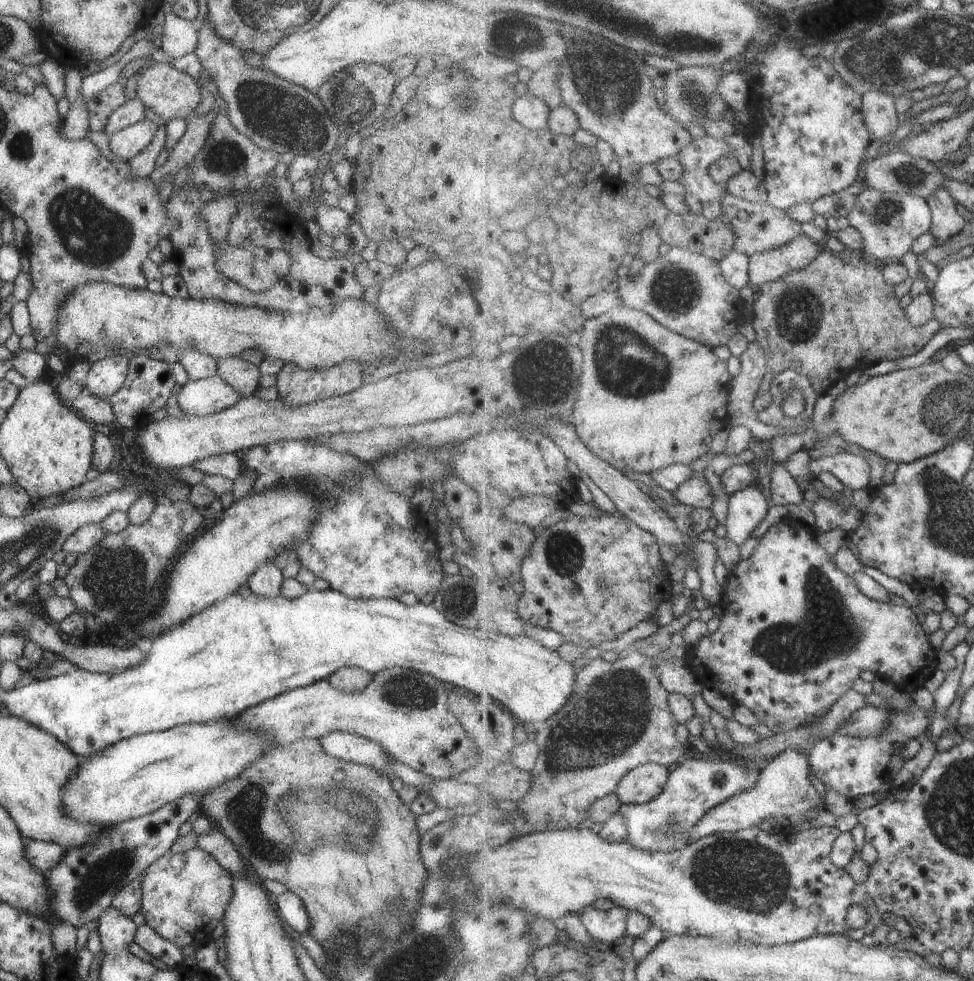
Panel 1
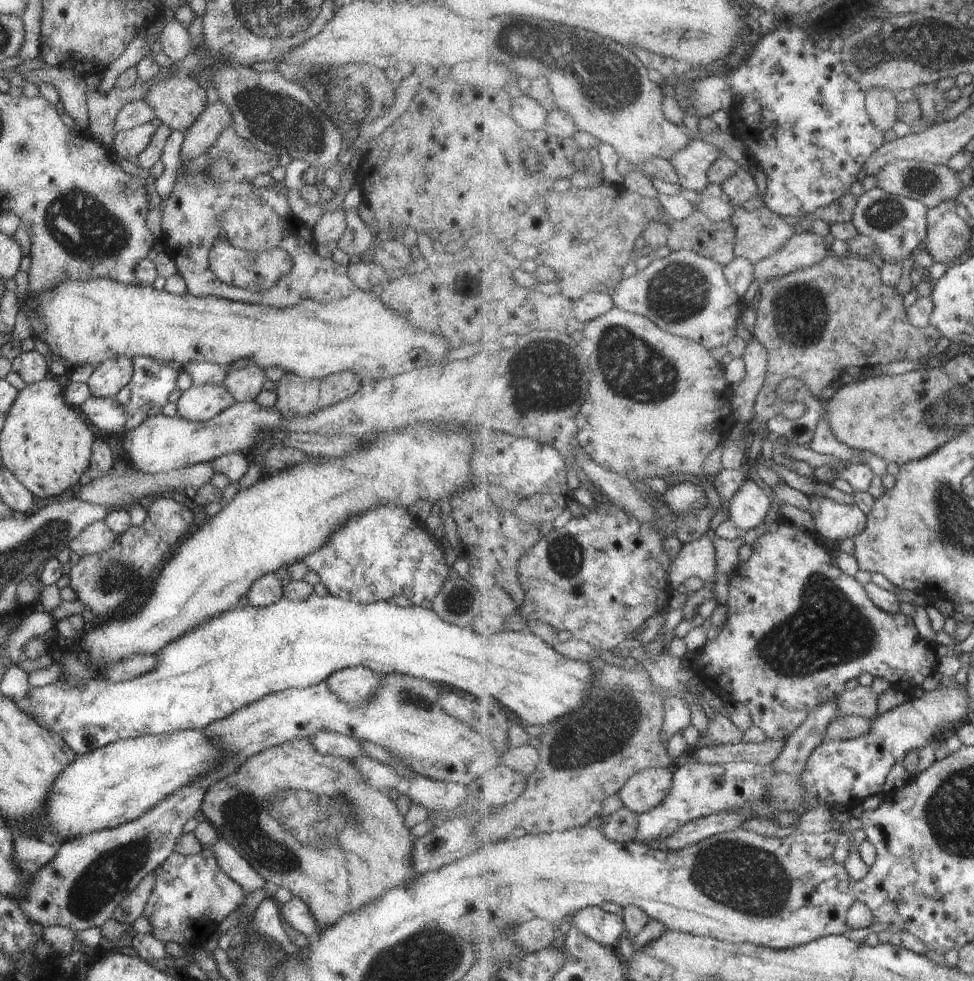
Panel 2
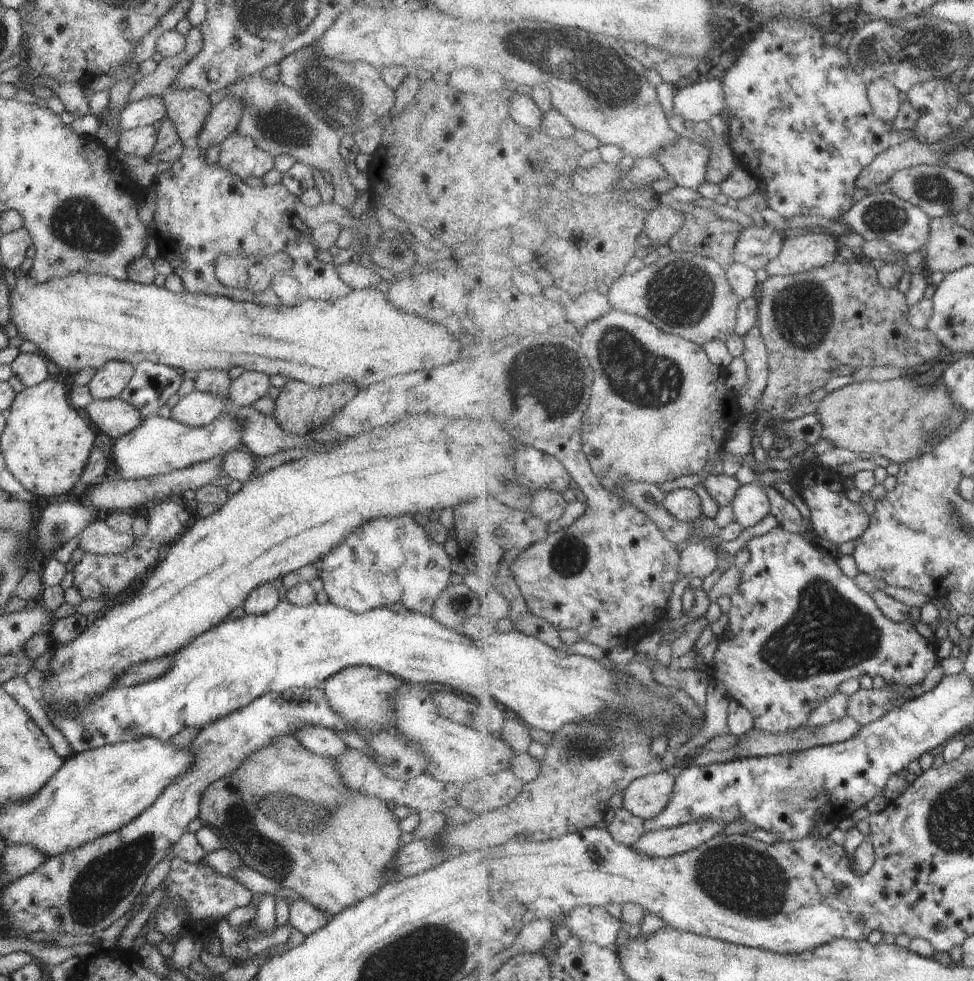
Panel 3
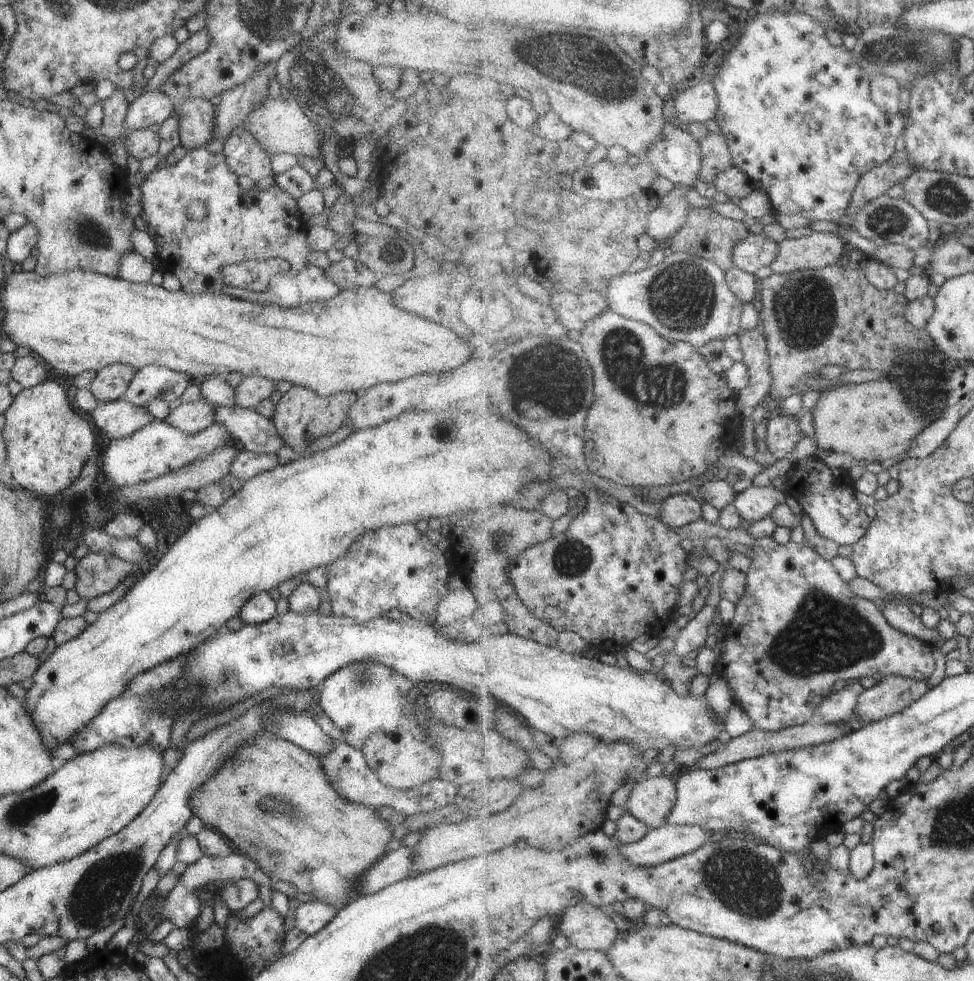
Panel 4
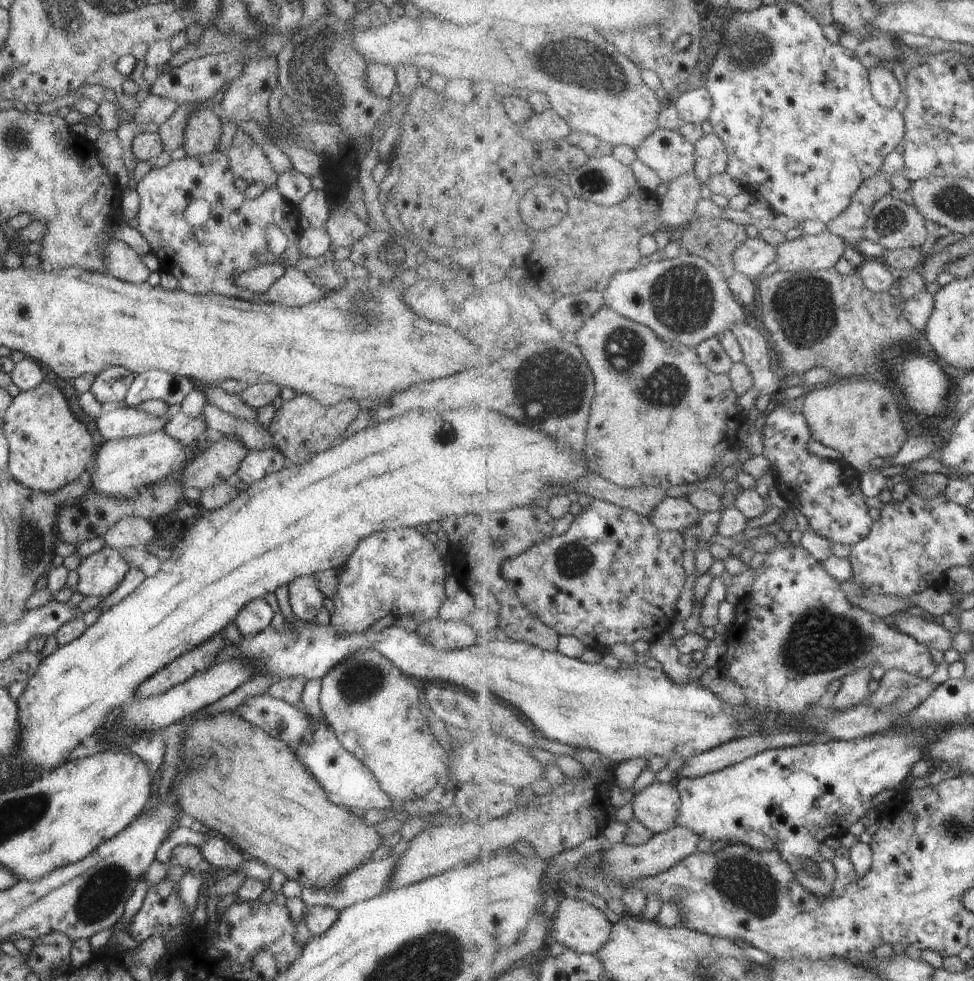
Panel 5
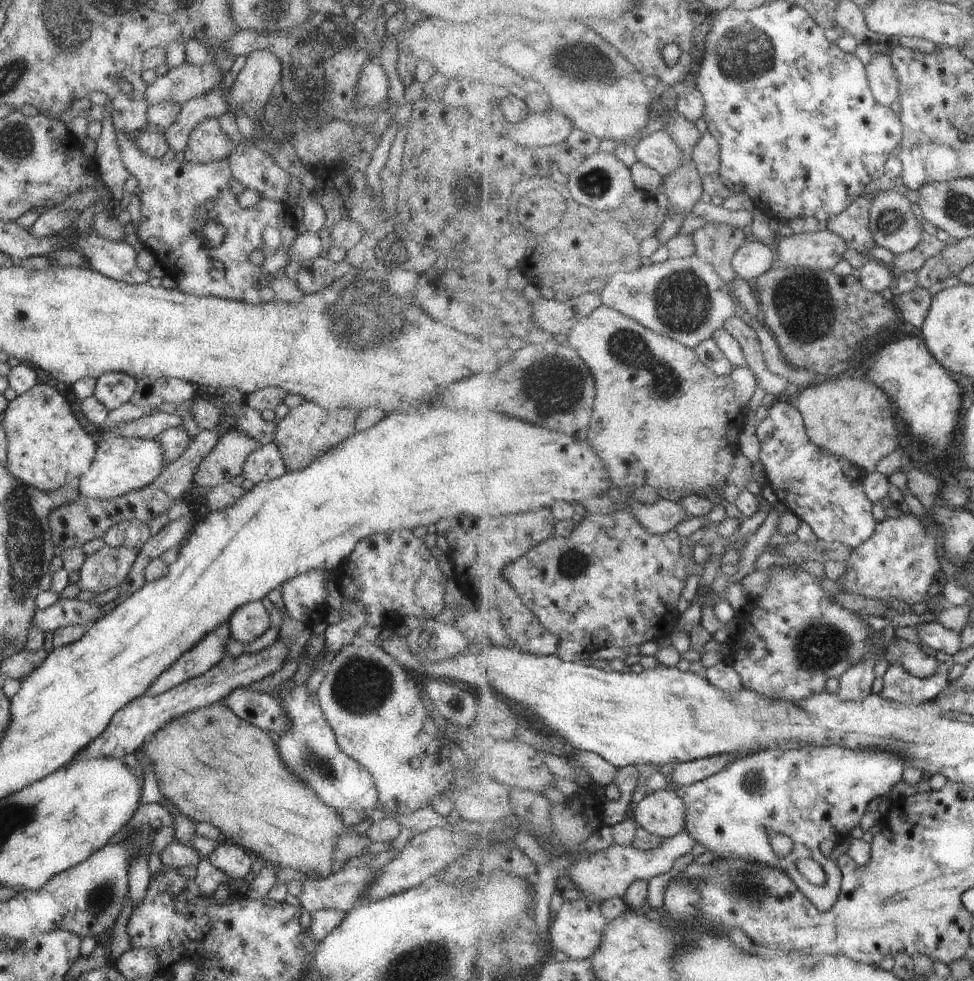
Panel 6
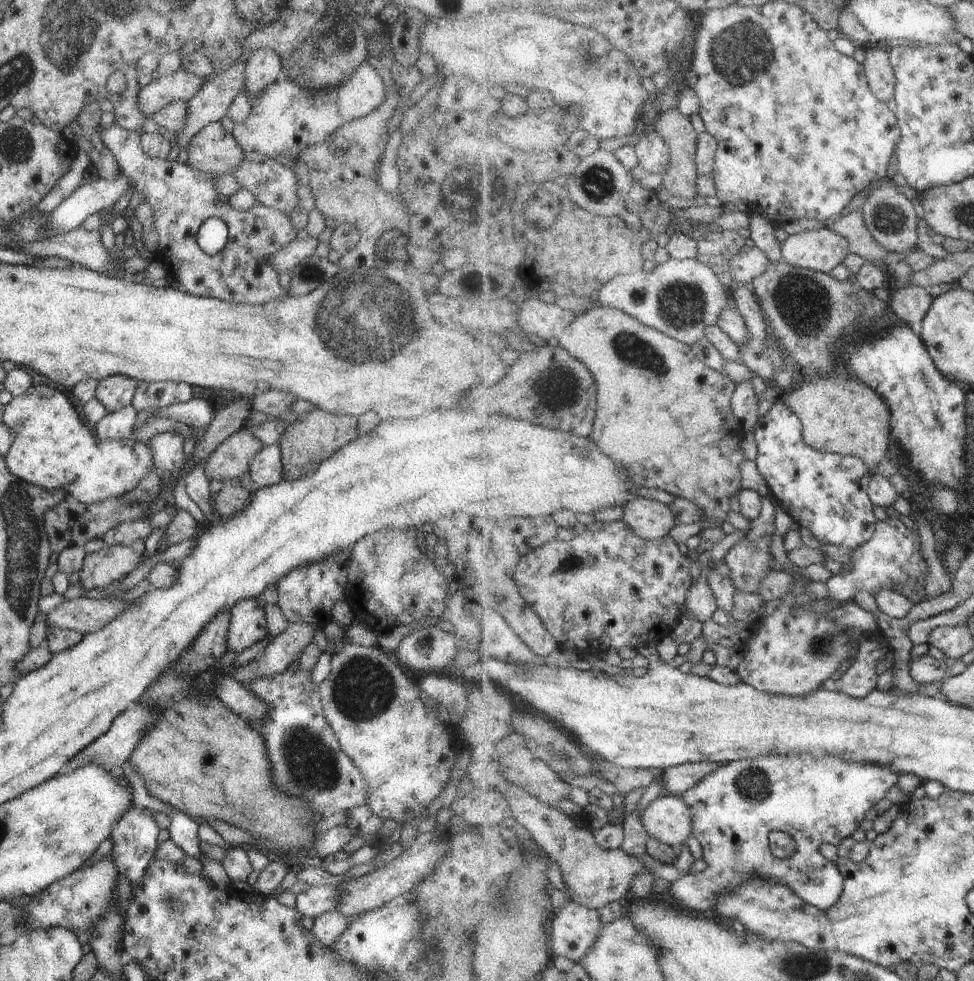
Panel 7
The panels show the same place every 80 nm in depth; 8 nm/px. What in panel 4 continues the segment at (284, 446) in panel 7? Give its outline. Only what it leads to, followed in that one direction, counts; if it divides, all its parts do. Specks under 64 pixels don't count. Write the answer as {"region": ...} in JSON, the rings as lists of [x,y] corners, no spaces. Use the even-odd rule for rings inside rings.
{"region":[[[292,385],[274,405],[275,410],[270,418],[275,427],[276,435],[283,441],[284,446],[291,450],[304,451],[315,438],[331,434],[346,422],[347,411],[357,394],[343,391],[328,397],[317,396],[309,389]]]}

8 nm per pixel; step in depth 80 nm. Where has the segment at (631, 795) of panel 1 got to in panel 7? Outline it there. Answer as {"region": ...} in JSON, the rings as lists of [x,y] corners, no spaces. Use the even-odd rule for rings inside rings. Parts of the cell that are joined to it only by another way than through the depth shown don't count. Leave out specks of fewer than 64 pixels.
{"region":[[[663,792],[649,803],[640,818],[648,836],[675,848],[694,834],[690,808],[681,797]]]}

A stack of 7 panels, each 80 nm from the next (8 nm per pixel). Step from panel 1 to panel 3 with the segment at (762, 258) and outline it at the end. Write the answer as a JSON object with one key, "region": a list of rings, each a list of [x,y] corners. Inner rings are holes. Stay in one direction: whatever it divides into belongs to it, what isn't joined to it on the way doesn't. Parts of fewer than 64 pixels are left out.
{"region":[[[829,231],[817,234],[807,233],[798,237],[787,235],[781,254],[775,260],[772,260],[765,267],[765,270],[768,276],[789,276],[804,273],[834,263],[839,259],[839,255],[837,254],[839,249],[840,243],[837,237],[830,234]]]}

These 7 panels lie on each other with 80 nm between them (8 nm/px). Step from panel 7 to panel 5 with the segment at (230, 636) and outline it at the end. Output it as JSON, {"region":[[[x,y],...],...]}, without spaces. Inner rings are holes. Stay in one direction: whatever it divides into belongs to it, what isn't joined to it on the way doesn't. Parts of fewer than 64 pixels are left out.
{"region":[[[256,598],[244,604],[232,620],[239,635],[249,636],[263,630],[273,616],[271,607],[263,600]]]}

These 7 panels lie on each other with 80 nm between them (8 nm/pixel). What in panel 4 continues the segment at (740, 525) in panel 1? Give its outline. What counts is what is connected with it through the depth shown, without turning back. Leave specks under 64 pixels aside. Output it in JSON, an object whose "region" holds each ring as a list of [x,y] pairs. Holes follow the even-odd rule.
{"region":[[[749,486],[737,494],[734,506],[744,520],[755,522],[772,514],[779,503],[787,502],[782,488]]]}

